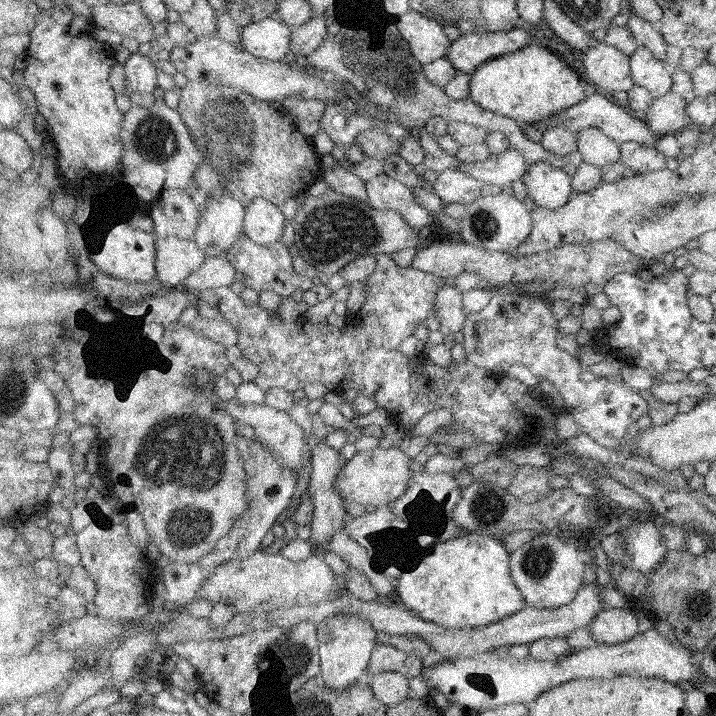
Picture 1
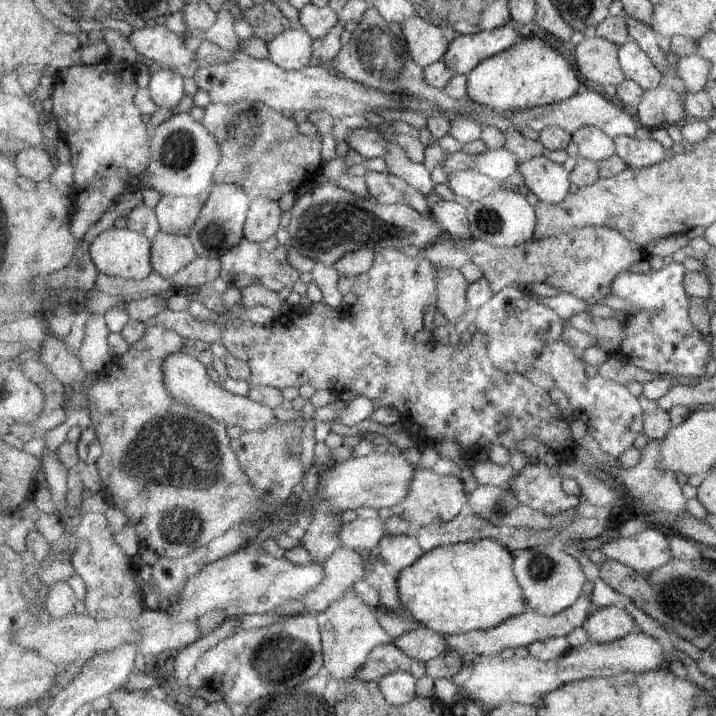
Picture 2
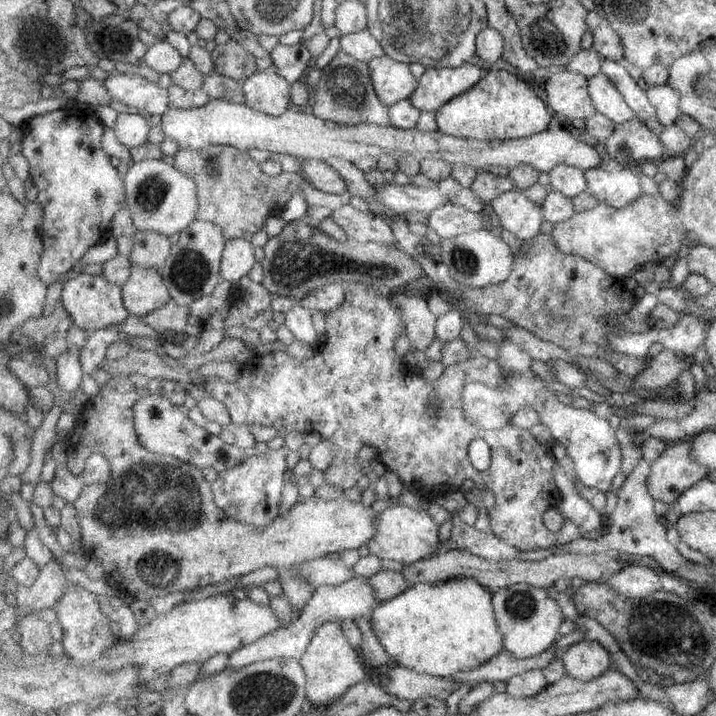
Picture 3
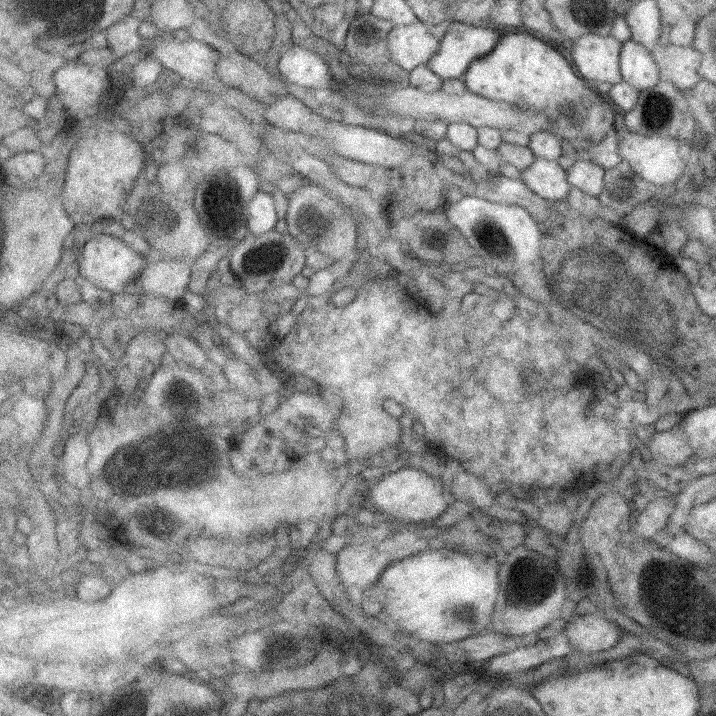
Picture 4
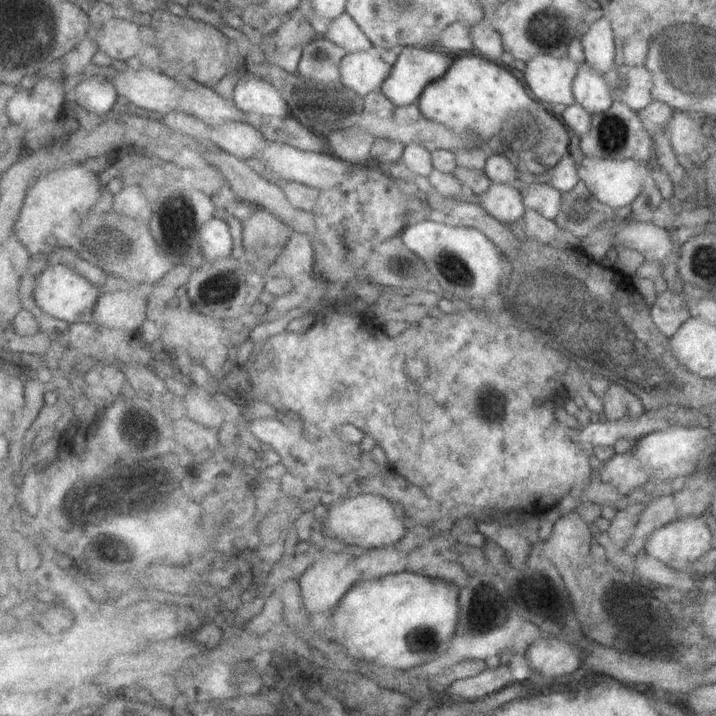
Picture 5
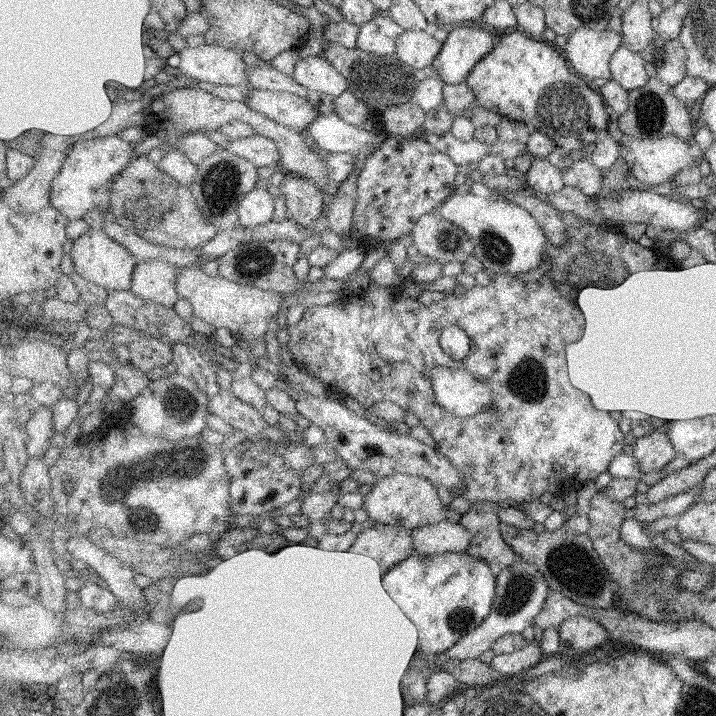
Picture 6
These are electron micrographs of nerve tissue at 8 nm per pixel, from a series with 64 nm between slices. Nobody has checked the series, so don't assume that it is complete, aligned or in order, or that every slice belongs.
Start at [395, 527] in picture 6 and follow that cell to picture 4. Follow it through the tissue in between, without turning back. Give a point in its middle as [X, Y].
[360, 565]

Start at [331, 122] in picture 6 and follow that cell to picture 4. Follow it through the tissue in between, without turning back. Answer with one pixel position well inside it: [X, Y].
[377, 148]

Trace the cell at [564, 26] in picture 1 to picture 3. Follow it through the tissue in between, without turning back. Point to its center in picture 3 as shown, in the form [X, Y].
[514, 52]

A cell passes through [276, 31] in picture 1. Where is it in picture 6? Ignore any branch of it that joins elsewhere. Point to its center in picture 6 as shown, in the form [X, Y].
[317, 73]

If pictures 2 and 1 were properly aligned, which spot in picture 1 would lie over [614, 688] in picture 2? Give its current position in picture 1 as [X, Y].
[611, 691]

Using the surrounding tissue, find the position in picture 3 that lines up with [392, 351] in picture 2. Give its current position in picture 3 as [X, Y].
[369, 389]

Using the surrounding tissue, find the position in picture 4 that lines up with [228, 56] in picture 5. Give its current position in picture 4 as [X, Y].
[274, 29]

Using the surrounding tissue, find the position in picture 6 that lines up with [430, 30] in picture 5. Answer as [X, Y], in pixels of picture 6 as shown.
[480, 7]

